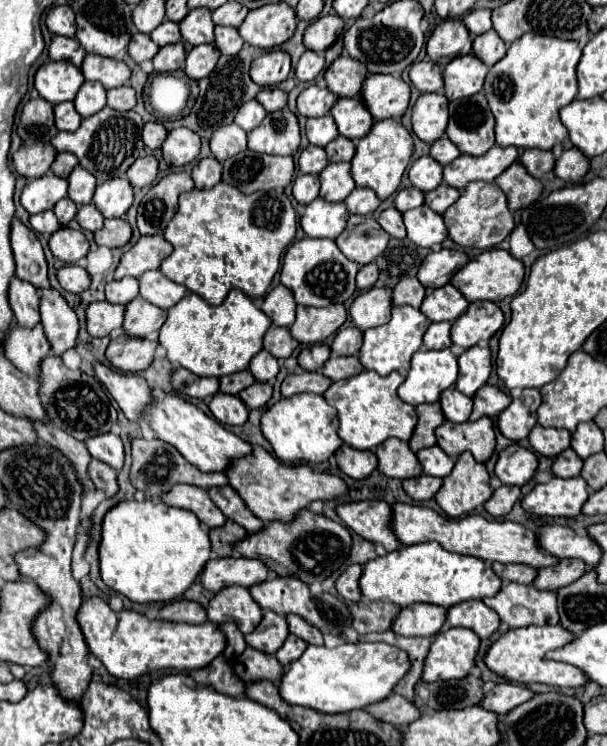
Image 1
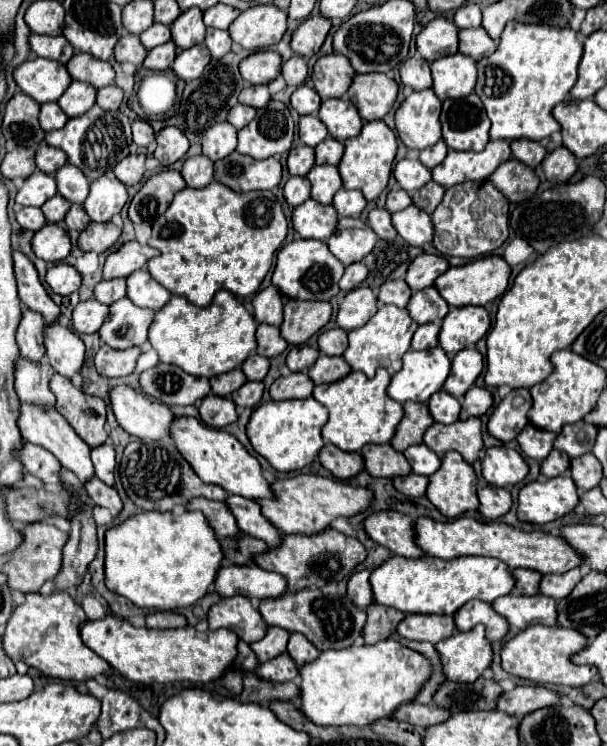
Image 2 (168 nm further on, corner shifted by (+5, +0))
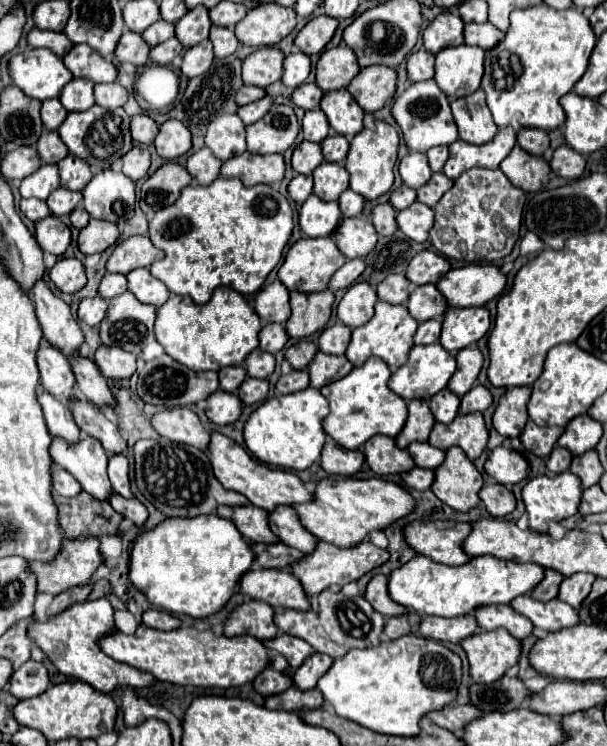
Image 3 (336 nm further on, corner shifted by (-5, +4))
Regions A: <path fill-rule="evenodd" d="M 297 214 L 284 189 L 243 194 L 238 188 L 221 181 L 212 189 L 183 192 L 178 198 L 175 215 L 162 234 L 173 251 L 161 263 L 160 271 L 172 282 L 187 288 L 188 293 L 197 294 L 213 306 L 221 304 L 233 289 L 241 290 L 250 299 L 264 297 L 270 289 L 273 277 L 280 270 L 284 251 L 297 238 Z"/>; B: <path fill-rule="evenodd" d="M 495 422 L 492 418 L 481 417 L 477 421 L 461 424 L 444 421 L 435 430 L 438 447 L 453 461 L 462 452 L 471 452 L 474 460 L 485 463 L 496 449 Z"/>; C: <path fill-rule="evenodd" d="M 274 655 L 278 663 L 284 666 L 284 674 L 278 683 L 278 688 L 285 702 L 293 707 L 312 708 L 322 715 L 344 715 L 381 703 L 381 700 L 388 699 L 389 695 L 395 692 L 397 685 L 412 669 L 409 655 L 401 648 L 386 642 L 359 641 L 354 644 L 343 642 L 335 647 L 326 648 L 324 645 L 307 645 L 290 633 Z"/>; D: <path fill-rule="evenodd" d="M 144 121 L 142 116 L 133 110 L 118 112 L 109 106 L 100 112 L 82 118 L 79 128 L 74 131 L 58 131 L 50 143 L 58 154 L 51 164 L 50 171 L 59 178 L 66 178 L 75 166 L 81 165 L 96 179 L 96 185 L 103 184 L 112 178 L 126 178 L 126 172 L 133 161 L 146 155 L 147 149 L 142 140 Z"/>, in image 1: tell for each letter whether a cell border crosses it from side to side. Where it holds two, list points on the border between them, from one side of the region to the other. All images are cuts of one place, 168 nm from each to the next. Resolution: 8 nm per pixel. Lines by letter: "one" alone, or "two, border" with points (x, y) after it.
A: one
B: one
C: two, border (307, 645), (296, 659), (284, 667)
D: two, border (57, 152), (61, 150), (70, 151), (77, 158), (78, 164)

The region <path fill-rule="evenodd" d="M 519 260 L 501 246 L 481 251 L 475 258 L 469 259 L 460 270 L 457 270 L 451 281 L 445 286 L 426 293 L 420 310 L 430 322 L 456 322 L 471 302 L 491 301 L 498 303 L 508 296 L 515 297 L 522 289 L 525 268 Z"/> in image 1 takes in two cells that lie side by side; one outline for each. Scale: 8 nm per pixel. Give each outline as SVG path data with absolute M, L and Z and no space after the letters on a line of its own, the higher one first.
M501 246L481 251L475 258L469 259L460 270L457 270L450 283L457 288L468 302L491 301L498 303L508 296L515 297L522 289L525 268L519 260Z
M451 283L426 293L420 310L430 322L456 322L470 302Z

